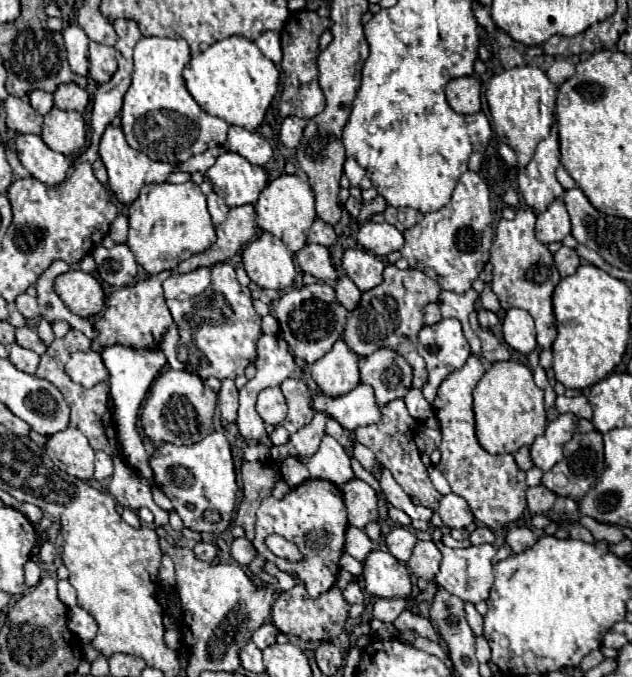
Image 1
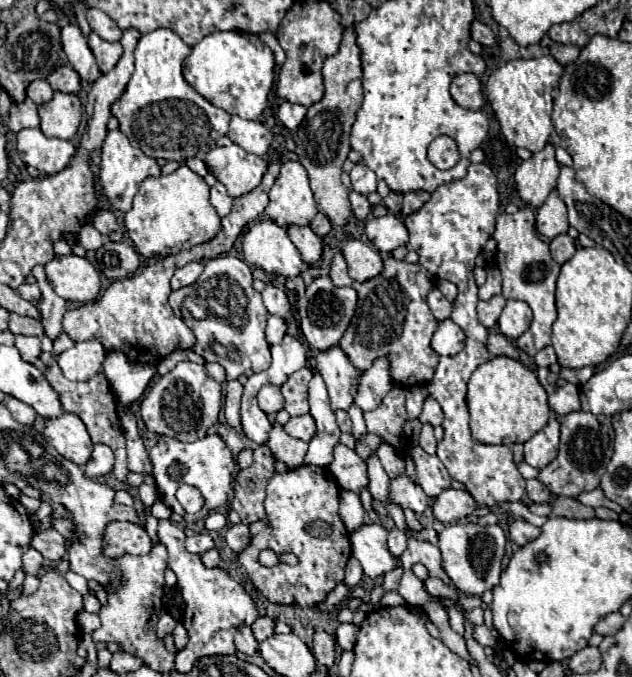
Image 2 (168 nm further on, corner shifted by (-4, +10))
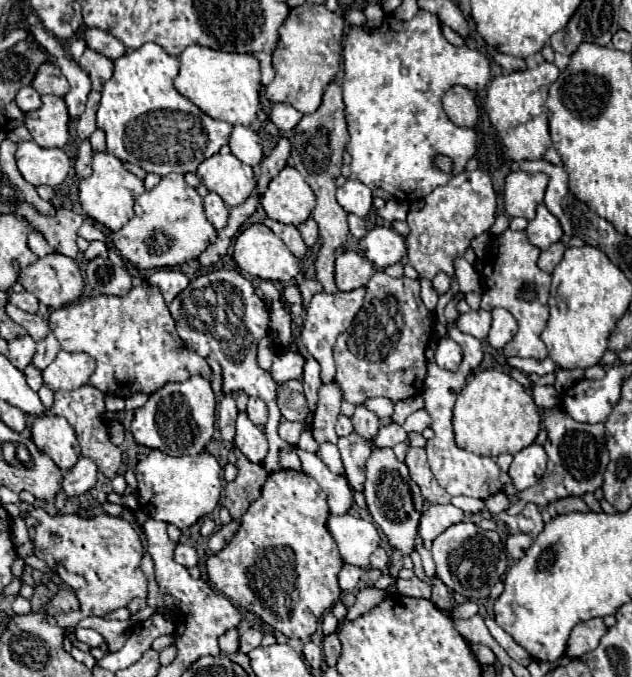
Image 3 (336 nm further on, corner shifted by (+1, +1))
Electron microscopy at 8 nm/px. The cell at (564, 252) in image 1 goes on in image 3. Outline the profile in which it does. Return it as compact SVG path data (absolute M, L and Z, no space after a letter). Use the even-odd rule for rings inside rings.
M557 242L557 244L553 244L551 248L547 248L545 252L541 252L537 266L539 266L543 272L549 272L549 274L551 274L553 268L561 262L563 254L565 254L565 244L563 244L563 242Z

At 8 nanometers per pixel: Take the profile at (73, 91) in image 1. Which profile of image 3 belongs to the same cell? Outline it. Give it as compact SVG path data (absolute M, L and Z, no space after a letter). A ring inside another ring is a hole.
M43 64L33 80L33 88L39 94L53 94L53 96L61 96L67 94L69 90L69 82L67 78L61 74L61 70L55 64Z

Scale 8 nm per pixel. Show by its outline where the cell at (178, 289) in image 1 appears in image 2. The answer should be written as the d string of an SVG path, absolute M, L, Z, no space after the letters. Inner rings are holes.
M196 261L176 269L174 275L172 275L172 289L180 289L180 287L186 287L186 285L192 285L202 271L204 271L204 265L196 263Z

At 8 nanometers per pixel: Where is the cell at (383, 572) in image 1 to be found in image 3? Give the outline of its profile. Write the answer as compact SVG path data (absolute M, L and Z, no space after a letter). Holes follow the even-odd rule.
M351 514L329 516L327 528L339 546L341 558L347 564L359 568L371 566L369 558L379 548L381 542L381 536L371 522L363 518L355 518Z

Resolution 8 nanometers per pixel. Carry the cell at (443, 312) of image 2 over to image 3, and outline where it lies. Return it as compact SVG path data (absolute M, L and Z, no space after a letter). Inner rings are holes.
M421 280L421 300L423 300L423 304L425 304L431 312L435 310L439 296L437 296L437 292L433 290L433 286L431 286L429 280Z

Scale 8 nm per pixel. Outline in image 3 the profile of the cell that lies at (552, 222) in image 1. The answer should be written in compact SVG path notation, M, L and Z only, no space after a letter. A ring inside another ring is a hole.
M539 204L537 216L527 226L527 236L529 236L529 242L535 244L539 250L547 250L551 244L561 240L563 230L559 220L543 204Z

